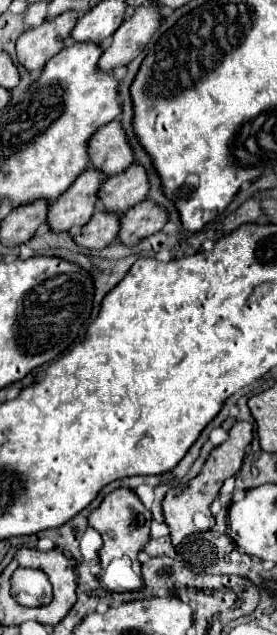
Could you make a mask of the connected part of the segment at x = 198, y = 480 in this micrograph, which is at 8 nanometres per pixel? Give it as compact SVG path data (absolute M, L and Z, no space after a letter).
M235 422L229 430L229 438L211 450L201 472L181 492L171 492L171 490L167 492L167 496L163 500L163 516L165 516L165 524L169 526L169 536L171 536L173 546L177 546L185 536L199 532L199 530L207 530L215 524L215 518L209 512L209 506L217 498L221 484L239 472L239 468L243 464L245 448L253 438L251 432L253 432L253 426L249 422Z

